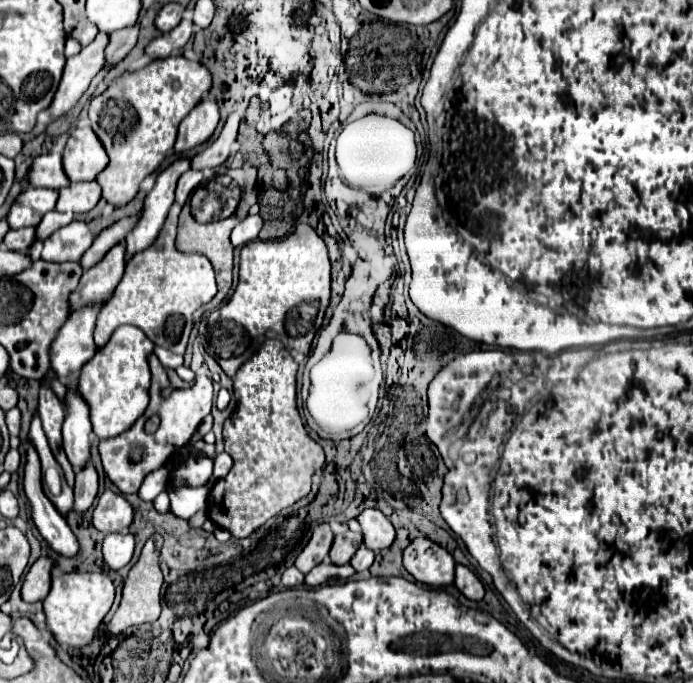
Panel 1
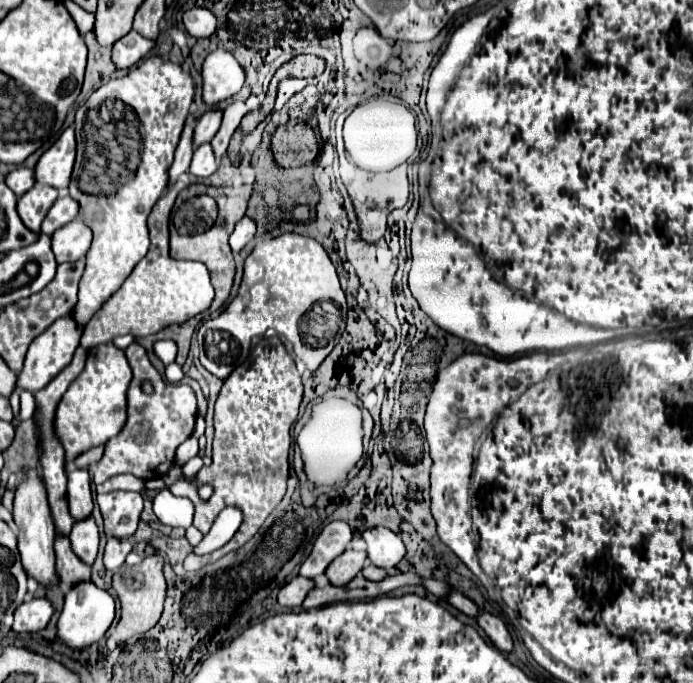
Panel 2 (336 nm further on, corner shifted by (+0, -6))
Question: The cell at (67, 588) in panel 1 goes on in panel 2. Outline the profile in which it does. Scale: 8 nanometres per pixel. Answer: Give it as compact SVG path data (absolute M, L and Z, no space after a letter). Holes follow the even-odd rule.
M34 471L26 473L26 479L18 485L12 515L14 515L14 521L20 529L20 533L18 533L18 551L20 551L22 567L26 571L26 575L32 577L34 581L38 581L44 587L60 585L58 571L56 571L56 559L54 559L56 527L54 527L54 519L52 519L52 513L50 513L50 507L48 507L44 483L38 479L38 475Z

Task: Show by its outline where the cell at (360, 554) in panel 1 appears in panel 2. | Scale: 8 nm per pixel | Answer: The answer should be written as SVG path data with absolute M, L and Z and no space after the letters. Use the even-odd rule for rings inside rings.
M366 563L366 567L362 569L362 573L364 573L364 577L370 579L370 581L380 581L380 579L386 577L386 571L380 569L380 567L376 567L376 565L372 565L372 563Z

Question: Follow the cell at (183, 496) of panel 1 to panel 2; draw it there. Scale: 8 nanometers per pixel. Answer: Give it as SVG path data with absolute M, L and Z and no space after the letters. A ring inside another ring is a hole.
M166 489L154 499L154 515L168 527L188 529L194 517L194 503L188 497L176 497Z

